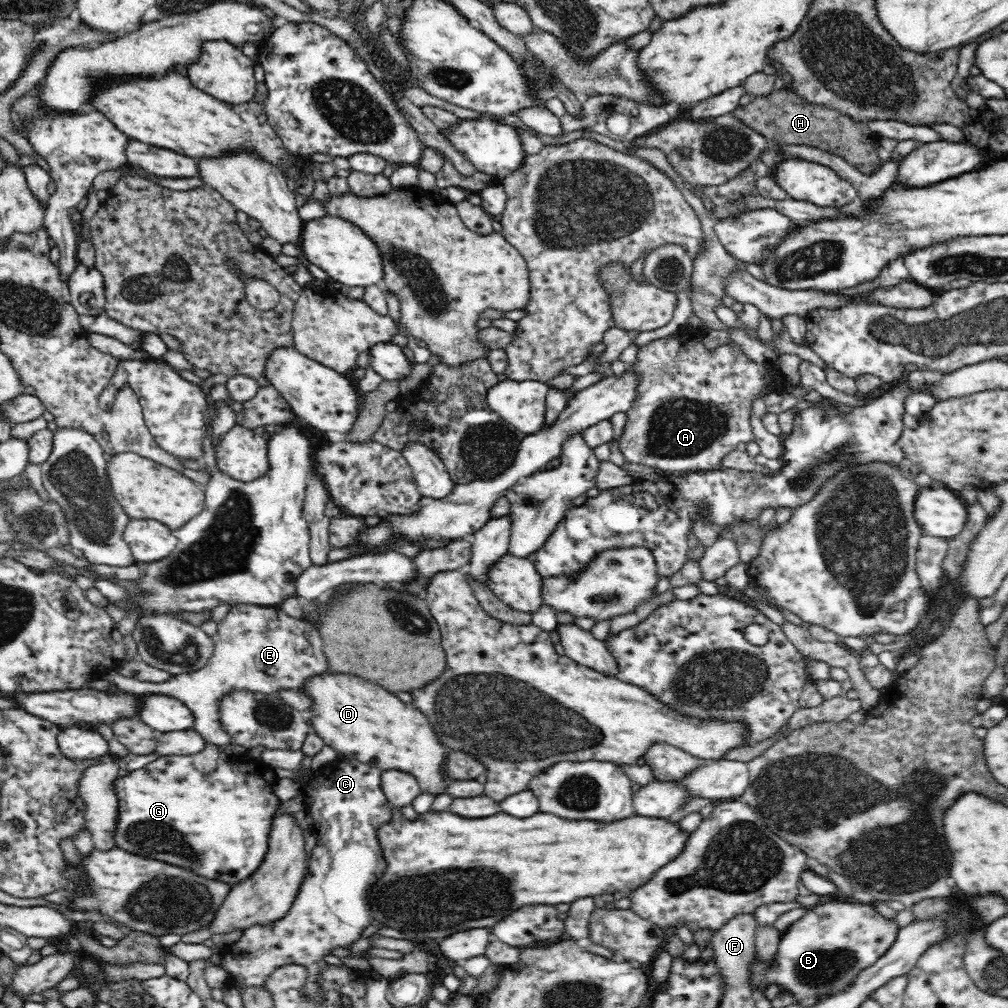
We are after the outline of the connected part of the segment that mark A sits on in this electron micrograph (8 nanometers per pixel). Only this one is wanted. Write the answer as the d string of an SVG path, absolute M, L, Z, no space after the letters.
M682 327L676 334L676 336L668 336L667 338L651 341L646 345L642 345L638 348L638 360L633 365L634 371L640 375L640 384L638 384L638 398L634 400L631 407L627 410L627 418L620 438L617 440L617 447L620 449L622 456L626 459L626 462L630 464L636 464L636 466L644 466L644 468L652 468L654 472L657 472L661 476L669 476L672 473L685 473L686 471L705 471L722 469L721 460L729 452L736 451L736 446L740 442L752 442L754 435L749 423L749 416L752 412L752 403L756 397L762 397L765 394L774 391L785 391L785 378L782 377L777 370L775 370L774 363L756 364L742 353L735 343L737 350L731 349L726 345L718 346L714 352L708 352L702 344L704 330L696 327Z

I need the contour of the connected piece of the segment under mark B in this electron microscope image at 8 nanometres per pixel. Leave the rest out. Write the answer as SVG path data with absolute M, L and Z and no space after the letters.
M824 898L813 907L805 908L804 915L792 922L781 932L778 950L773 959L760 959L756 952L755 957L747 966L749 977L747 983L751 989L770 988L779 986L781 993L792 995L794 1001L800 1003L808 999L826 999L840 995L850 984L858 978L858 974L866 968L872 968L896 942L900 924L895 919L884 917L876 910L875 904L860 903L855 901Z

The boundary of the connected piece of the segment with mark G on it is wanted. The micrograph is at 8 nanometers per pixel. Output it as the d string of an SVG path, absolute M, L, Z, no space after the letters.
M208 743L202 752L188 756L162 755L138 770L116 777L113 780L113 791L118 797L118 820L113 830L116 848L190 868L200 876L220 878L234 885L250 876L266 854L270 824L280 803L273 791L273 768L262 760L242 760L250 757L248 752L239 758L228 758L219 752L218 745Z

